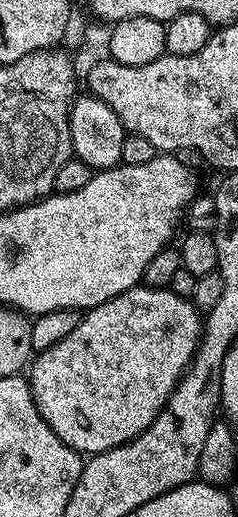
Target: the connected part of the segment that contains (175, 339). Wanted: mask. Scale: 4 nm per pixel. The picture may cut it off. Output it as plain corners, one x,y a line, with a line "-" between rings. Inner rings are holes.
138,285
111,297
111,301
103,301
103,305
88,308
74,331
40,352
28,368
29,387
43,421
51,425
53,432
72,451
85,457
130,443
153,424
169,394
177,388
197,352
202,326
198,308
186,296
164,287

